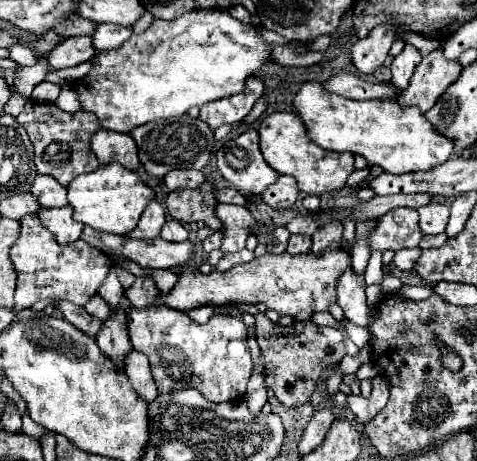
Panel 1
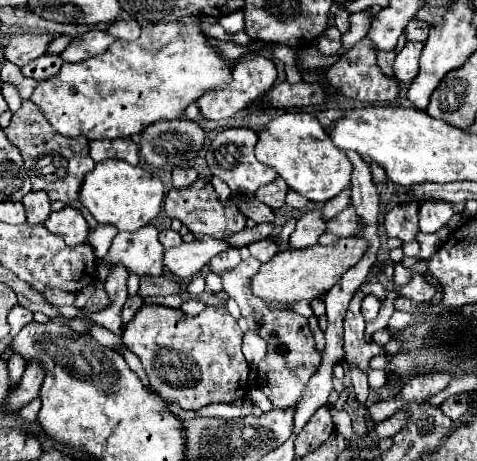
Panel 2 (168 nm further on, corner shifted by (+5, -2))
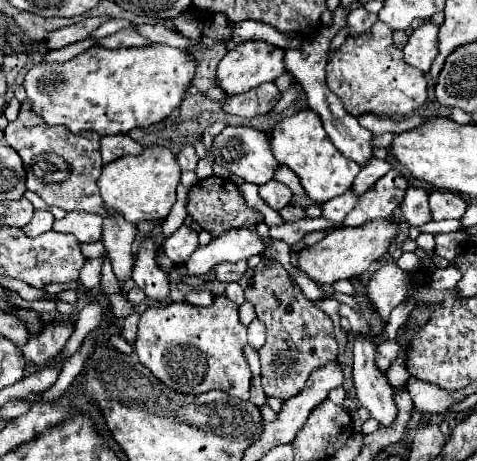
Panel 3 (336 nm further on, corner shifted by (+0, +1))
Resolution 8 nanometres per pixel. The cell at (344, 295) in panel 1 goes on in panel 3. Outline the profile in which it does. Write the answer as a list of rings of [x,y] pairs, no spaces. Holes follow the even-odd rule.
[[[357,337],[353,349],[353,379],[357,401],[371,413],[383,427],[391,427],[397,419],[397,405],[393,401],[393,389],[385,375],[375,367],[375,345],[371,339]]]

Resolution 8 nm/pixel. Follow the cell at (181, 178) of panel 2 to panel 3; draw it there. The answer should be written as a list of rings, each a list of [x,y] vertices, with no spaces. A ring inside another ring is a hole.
[[[189,143],[183,145],[183,149],[177,155],[177,161],[179,161],[179,165],[181,165],[183,171],[195,171],[197,161],[199,161],[199,157],[195,155],[195,147],[189,145]]]

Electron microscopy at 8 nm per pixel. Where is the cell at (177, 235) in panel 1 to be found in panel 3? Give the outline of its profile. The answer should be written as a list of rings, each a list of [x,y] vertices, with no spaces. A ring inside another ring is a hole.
[[[181,225],[165,243],[163,243],[163,249],[165,249],[165,255],[175,261],[175,263],[183,263],[191,257],[191,253],[199,247],[197,243],[197,231],[189,225]]]

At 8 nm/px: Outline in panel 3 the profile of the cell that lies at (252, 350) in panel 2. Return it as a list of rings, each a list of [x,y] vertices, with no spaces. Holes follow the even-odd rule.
[[[253,319],[253,321],[249,323],[247,333],[249,333],[249,343],[251,343],[251,347],[255,347],[255,349],[263,347],[263,343],[265,343],[265,325],[263,325],[259,319]]]

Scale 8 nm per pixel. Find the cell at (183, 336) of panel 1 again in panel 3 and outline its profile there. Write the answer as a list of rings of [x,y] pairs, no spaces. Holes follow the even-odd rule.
[[[225,295],[215,297],[213,305],[209,307],[195,307],[189,303],[169,303],[161,307],[149,307],[143,311],[139,319],[139,331],[135,341],[135,353],[139,361],[167,387],[201,395],[211,389],[221,389],[229,395],[239,399],[249,399],[249,385],[251,385],[251,371],[243,357],[243,347],[247,345],[247,327],[241,325],[237,315],[237,305],[229,301]]]

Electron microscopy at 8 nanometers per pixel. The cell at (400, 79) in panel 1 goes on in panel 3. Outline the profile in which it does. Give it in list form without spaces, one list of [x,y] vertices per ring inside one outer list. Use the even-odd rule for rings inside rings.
[[[425,21],[421,27],[417,27],[409,35],[409,41],[403,49],[405,61],[409,65],[415,65],[417,69],[421,69],[423,73],[427,73],[433,59],[439,55],[437,35],[439,35],[439,25],[433,21]]]

